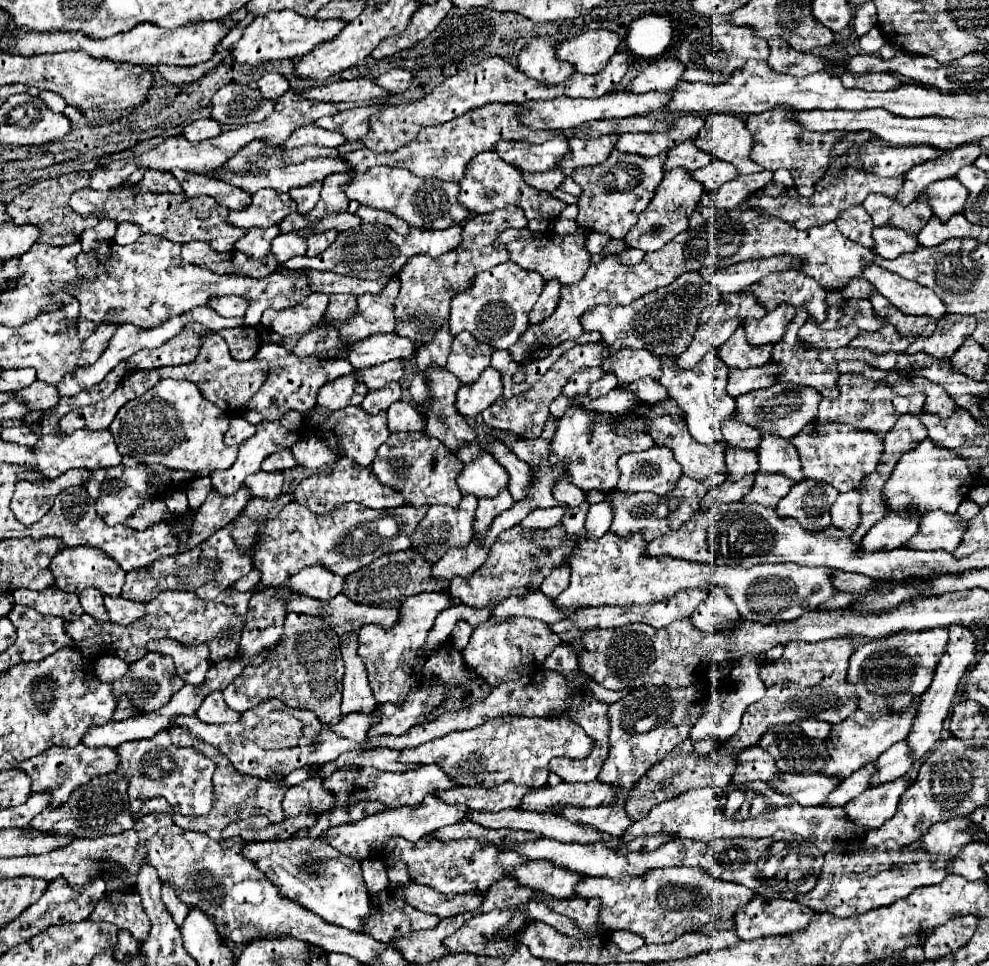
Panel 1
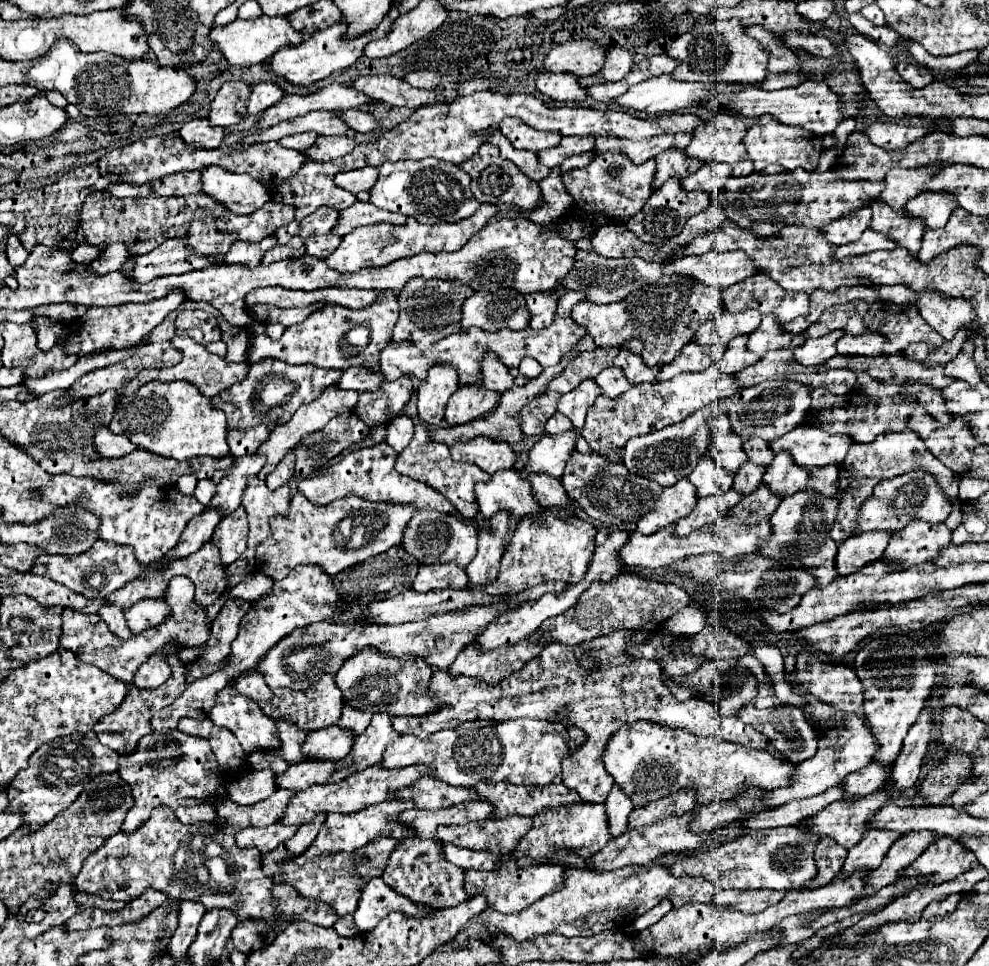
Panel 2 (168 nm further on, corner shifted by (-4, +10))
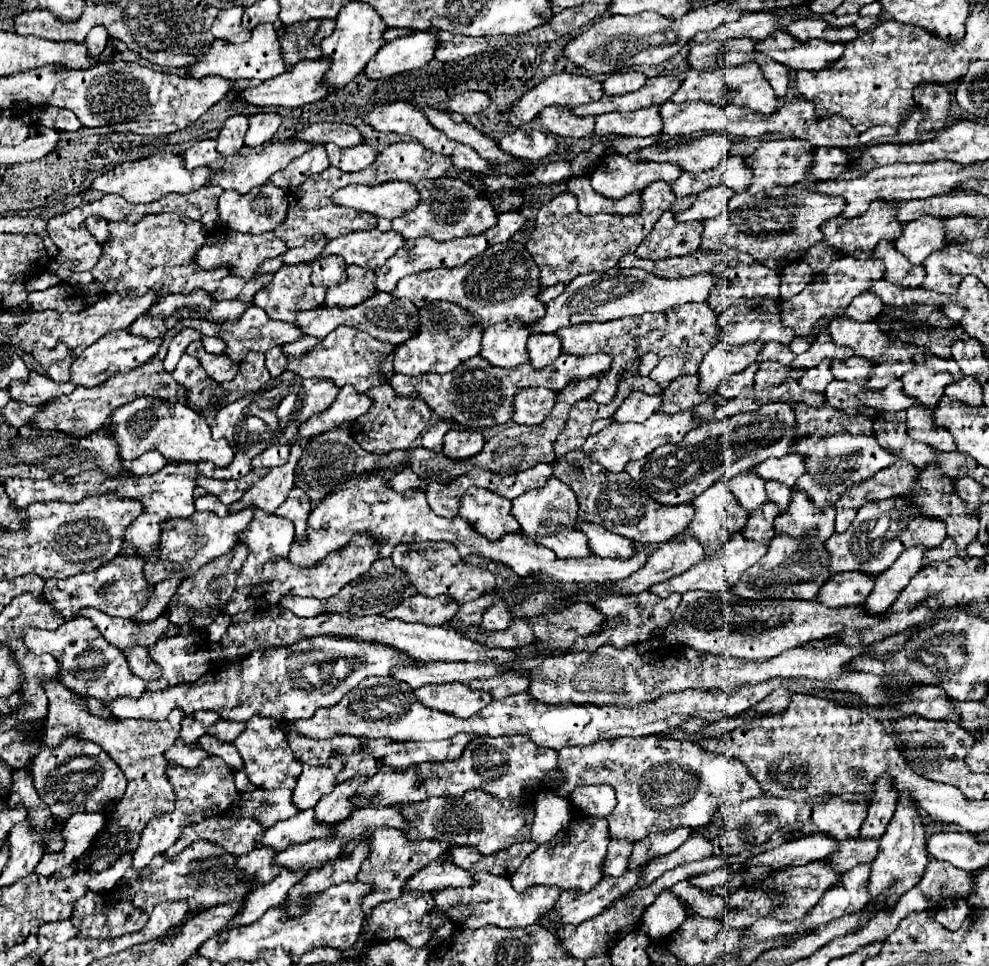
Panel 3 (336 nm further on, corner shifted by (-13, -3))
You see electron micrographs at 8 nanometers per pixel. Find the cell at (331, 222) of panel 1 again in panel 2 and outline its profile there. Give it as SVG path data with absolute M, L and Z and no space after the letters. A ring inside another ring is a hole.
M320 207L316 213L312 213L310 217L302 219L302 221L292 221L286 227L280 227L276 231L276 241L282 245L286 243L286 235L290 237L310 237L310 235L326 235L332 231L332 227L338 221L338 211L330 209L330 207Z

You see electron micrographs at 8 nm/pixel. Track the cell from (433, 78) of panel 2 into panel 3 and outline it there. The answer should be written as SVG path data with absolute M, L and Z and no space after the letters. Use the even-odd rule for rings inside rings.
M461 92L461 94L455 94L445 100L445 108L449 112L463 114L463 116L479 114L487 108L487 104L489 104L489 96L481 94L481 92Z

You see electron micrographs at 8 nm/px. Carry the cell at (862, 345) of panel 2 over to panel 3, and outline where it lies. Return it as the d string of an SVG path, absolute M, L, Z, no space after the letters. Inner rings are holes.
M851 356L847 360L831 362L831 370L837 380L851 380L851 382L859 382L859 384L865 384L869 380L873 368L875 368L875 364L861 356Z

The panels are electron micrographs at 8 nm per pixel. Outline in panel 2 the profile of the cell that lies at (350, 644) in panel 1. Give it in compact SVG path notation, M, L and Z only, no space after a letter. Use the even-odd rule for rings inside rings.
M346 705L346 707L342 709L342 717L340 717L340 721L338 721L338 727L346 729L346 731L350 731L352 735L358 737L358 735L370 725L370 719L372 719L370 713L364 713L364 711L358 711L358 709Z

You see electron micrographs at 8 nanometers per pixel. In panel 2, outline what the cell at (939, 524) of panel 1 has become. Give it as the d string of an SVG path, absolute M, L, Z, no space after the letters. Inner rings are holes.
M914 519L900 533L894 533L882 559L898 563L900 569L930 561L942 547L950 545L952 531L944 523L926 523Z

